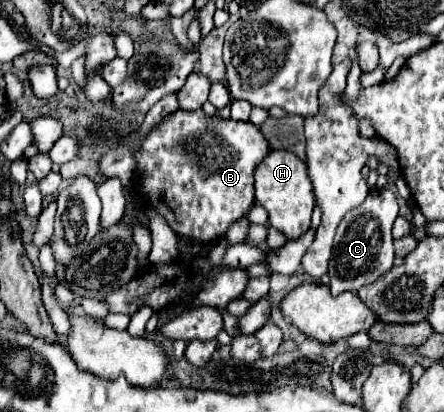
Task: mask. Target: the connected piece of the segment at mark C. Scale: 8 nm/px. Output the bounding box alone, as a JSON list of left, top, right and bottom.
[329,188,399,296]

